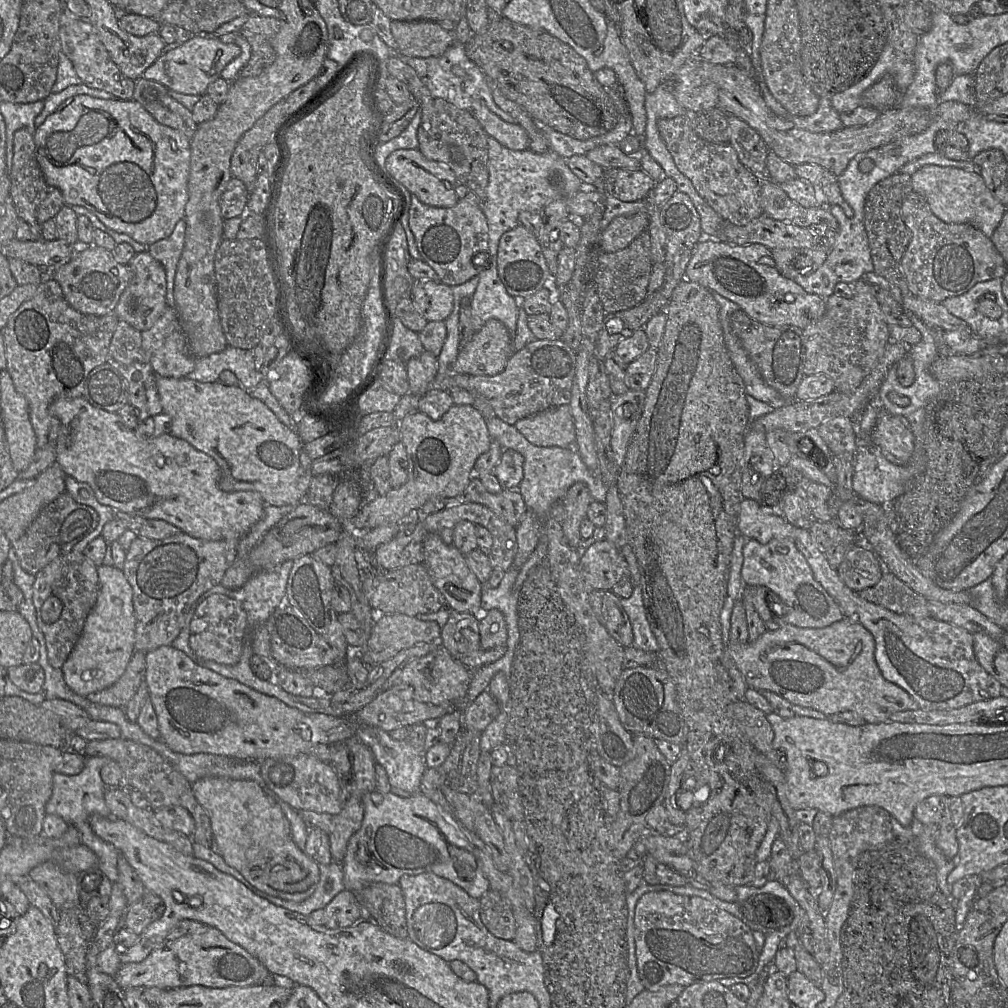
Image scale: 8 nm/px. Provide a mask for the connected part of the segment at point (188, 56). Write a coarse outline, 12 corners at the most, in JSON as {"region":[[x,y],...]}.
{"region":[[214,35],[164,52],[143,78],[205,95],[241,53]]}

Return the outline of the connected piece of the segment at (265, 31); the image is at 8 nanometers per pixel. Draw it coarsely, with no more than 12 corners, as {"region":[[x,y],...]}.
{"region":[[249,13],[239,33],[251,46],[239,78],[263,73],[275,60],[280,21]]}

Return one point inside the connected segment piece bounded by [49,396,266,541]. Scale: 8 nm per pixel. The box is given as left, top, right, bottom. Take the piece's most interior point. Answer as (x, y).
(164, 477)

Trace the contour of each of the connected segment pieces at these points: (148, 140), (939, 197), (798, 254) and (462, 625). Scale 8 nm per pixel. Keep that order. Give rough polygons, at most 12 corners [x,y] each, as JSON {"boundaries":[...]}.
{"boundaries":[[[134,100],[35,129],[66,205],[146,246],[189,199],[191,139]],[[927,165],[912,191],[948,224],[991,237],[1007,211],[981,175]],[[829,248],[773,249],[781,274],[794,279],[815,272]],[[451,611],[439,643],[456,660],[480,650],[479,620]]]}

